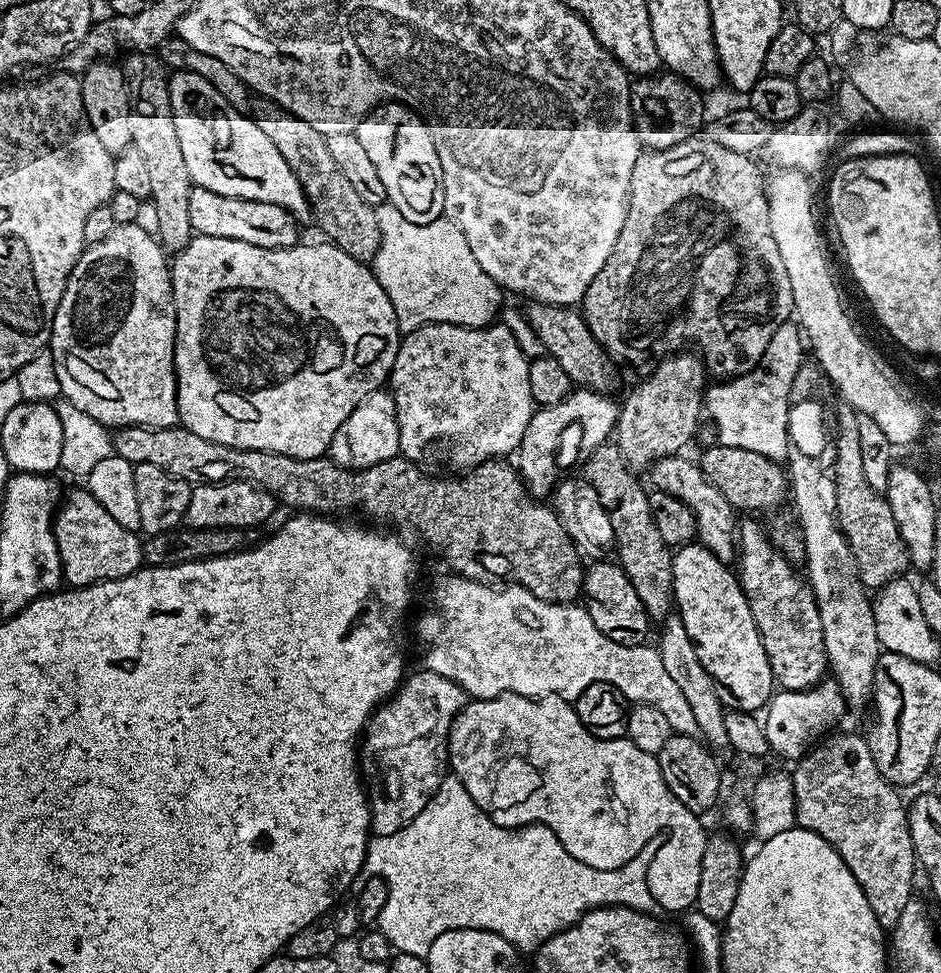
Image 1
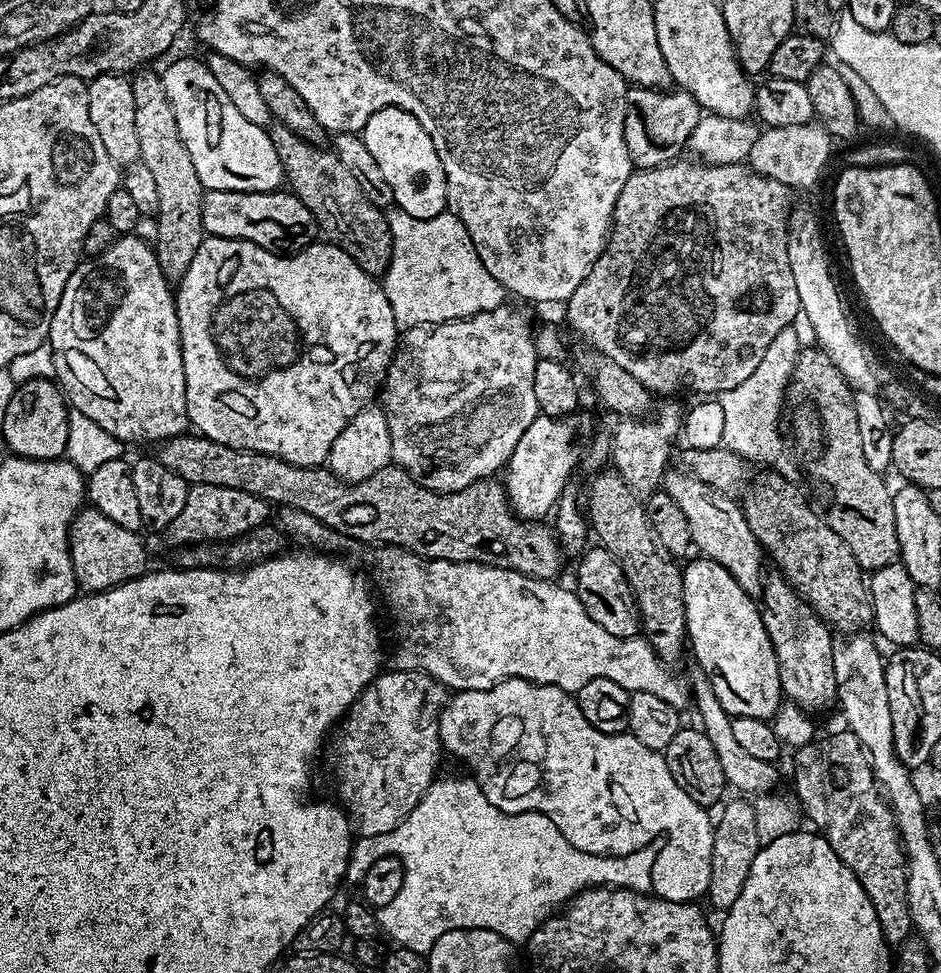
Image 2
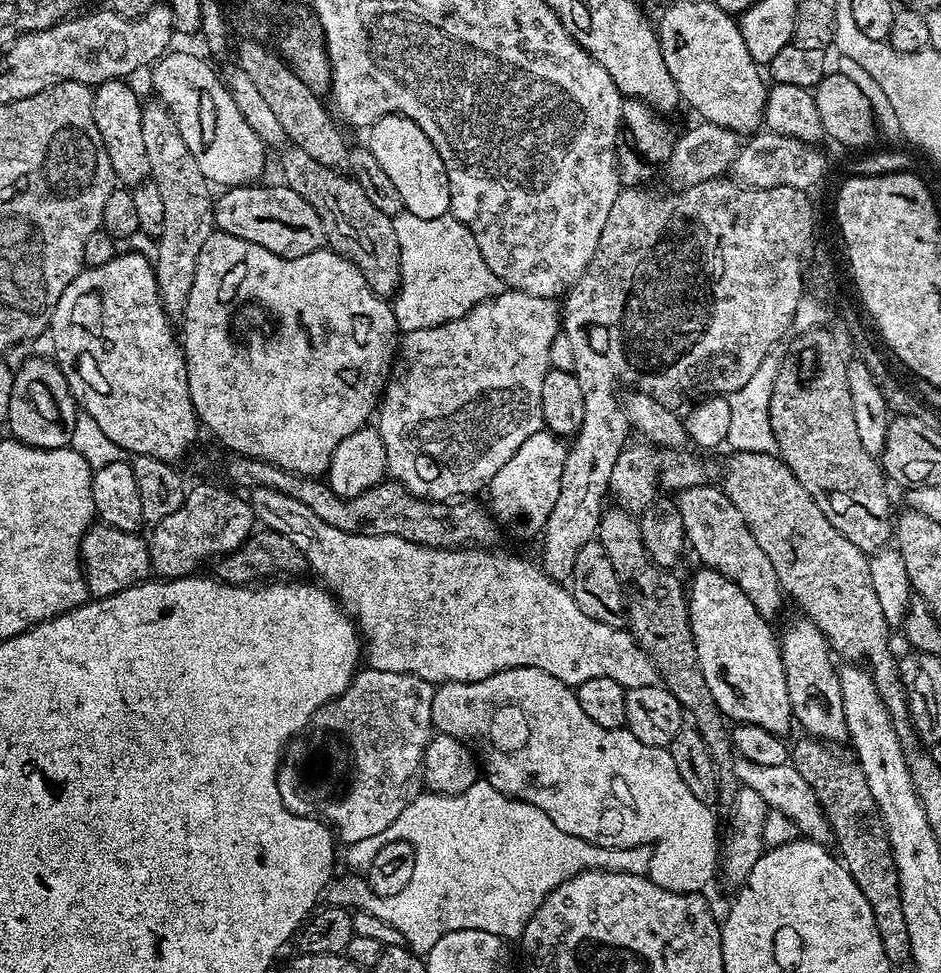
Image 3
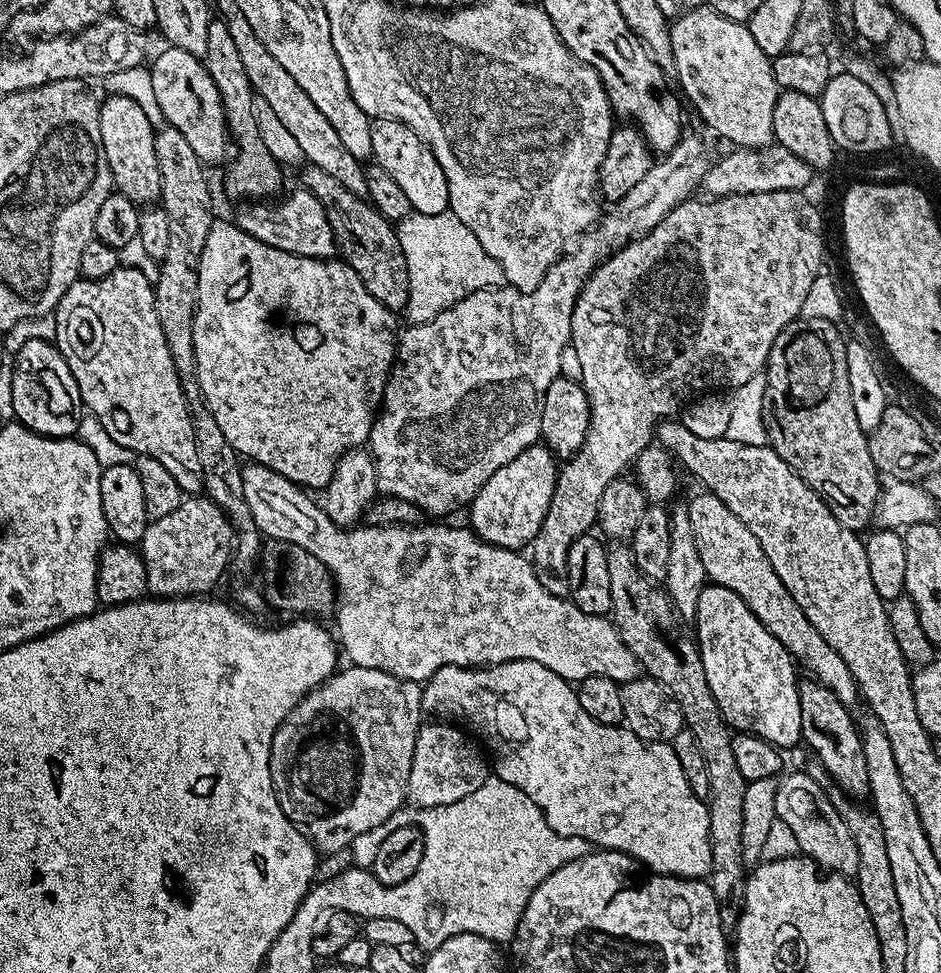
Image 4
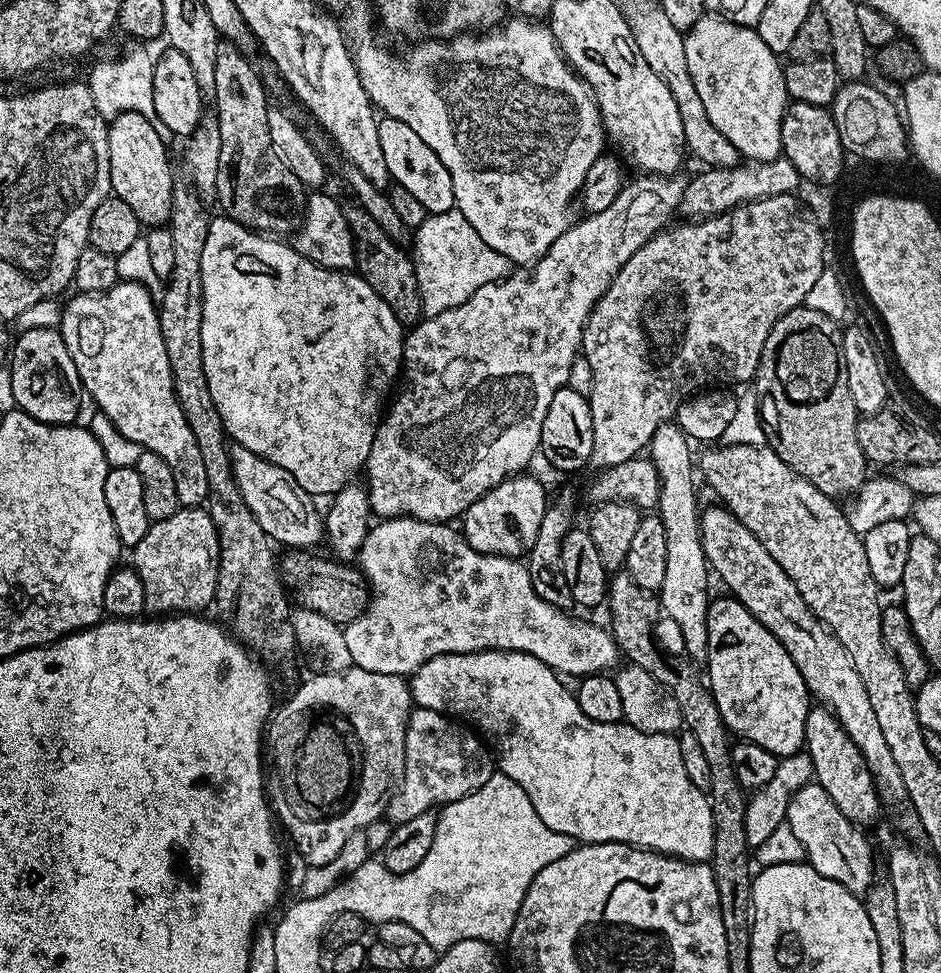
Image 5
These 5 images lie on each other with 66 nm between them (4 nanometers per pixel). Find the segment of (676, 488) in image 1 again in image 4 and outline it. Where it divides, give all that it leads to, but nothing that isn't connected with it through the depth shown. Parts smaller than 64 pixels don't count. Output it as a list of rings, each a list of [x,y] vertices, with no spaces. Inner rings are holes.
[[[707,490],[701,493],[701,496],[687,501],[686,507],[690,514],[690,527],[694,530],[694,543],[698,546],[698,555],[702,557],[702,566],[708,580],[726,586],[726,590],[734,590],[734,594],[738,594],[738,598],[742,598],[742,602],[750,606],[758,622],[762,622],[762,626],[766,626],[766,630],[770,630],[770,634],[774,634],[774,638],[782,642],[793,661],[803,671],[804,668],[808,671],[805,673],[810,674],[811,679],[829,688],[844,704],[855,705],[855,700],[858,700],[858,687],[850,667],[846,666],[846,662],[810,624],[802,607],[794,602],[794,598],[763,553],[759,540],[747,528],[746,522],[742,522],[742,518],[738,518],[738,514],[734,514],[734,510],[730,510],[730,506],[722,502],[722,498]]]

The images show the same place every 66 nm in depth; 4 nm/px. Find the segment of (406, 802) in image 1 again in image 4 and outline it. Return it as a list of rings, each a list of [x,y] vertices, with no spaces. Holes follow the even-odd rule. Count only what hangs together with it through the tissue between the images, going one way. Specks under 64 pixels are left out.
[[[348,666],[345,672],[337,671],[327,683],[328,692],[320,692],[320,704],[332,704],[332,708],[344,704],[344,708],[348,708],[348,712],[340,712],[340,716],[348,716],[348,720],[356,724],[356,736],[360,736],[360,748],[364,748],[364,780],[360,780],[360,796],[356,796],[356,804],[352,804],[348,812],[312,824],[308,839],[320,854],[350,848],[358,834],[381,825],[395,811],[405,807],[414,746],[422,723],[424,693],[417,681],[399,680],[382,670],[355,666]]]

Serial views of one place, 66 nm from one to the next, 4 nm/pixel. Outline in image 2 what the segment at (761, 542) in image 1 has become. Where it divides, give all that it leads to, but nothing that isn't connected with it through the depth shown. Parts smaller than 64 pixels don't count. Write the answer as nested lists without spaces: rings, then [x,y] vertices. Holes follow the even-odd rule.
[[[779,574],[769,575],[762,584],[762,595],[758,600],[760,617],[770,638],[770,646],[774,646],[774,658],[778,658],[778,678],[780,691],[791,703],[805,710],[824,708],[827,704],[835,705],[836,683],[834,682],[834,658],[832,645],[834,632],[831,627],[815,612],[811,605],[800,596]]]

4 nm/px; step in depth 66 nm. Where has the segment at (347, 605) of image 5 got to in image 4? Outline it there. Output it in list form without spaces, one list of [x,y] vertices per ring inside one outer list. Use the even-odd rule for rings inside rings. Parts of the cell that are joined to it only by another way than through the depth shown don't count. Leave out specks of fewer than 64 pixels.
[[[265,539],[260,545],[258,561],[258,577],[267,603],[284,612],[305,614],[310,618],[324,618],[327,614],[335,613],[338,607],[336,582],[332,572],[310,550],[302,550],[302,546],[294,546],[294,542],[285,540]],[[264,583],[264,584],[263,584]]]

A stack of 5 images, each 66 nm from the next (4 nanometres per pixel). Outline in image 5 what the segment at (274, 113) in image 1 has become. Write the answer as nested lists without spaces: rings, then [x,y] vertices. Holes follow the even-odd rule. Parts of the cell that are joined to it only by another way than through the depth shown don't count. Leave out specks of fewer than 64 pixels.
[[[348,206],[345,207],[344,213],[354,238],[354,250],[356,251],[355,271],[368,283],[370,290],[374,290],[374,294],[378,294],[378,298],[382,298],[382,302],[386,302],[386,306],[390,306],[394,318],[398,318],[400,325],[415,326],[419,324],[422,319],[422,298],[418,290],[418,278],[416,277],[416,266],[413,257],[409,253],[407,256],[400,249],[401,245],[392,240],[390,234],[386,234],[386,230],[382,230],[382,226],[378,226],[378,222],[374,222],[374,218],[370,218],[370,214],[366,214],[364,208]]]

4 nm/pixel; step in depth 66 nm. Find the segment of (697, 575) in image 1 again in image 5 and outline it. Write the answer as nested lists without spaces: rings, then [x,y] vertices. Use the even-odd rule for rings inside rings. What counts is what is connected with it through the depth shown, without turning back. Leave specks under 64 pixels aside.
[[[713,599],[708,605],[708,659],[706,661],[706,667],[708,667],[706,680],[712,689],[714,702],[724,719],[724,726],[729,733],[736,735],[737,732],[740,735],[737,737],[741,741],[762,746],[762,750],[770,750],[770,754],[774,754],[778,758],[793,756],[795,752],[804,748],[804,727],[806,726],[806,714],[810,707],[810,693],[806,682],[802,678],[802,674],[798,674],[798,666],[794,666],[794,658],[790,658],[790,654],[786,654],[782,642],[778,642],[778,638],[774,638],[774,634],[770,634],[770,630],[766,630],[766,626],[762,626],[762,622],[758,622],[758,618],[754,618],[754,614],[750,614],[750,610],[746,610],[746,606],[742,606],[739,600],[727,599]]]

